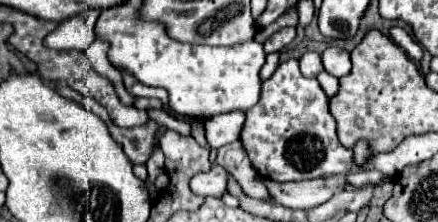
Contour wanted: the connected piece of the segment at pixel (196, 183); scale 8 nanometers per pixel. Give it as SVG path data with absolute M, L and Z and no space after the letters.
M213 165L213 169L205 171L205 173L197 173L191 181L189 187L195 195L201 197L221 197L227 189L227 171L219 165Z

